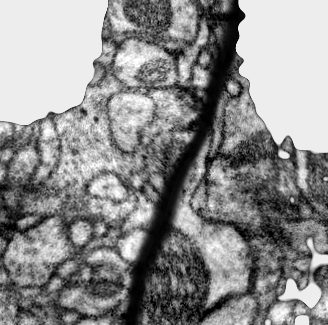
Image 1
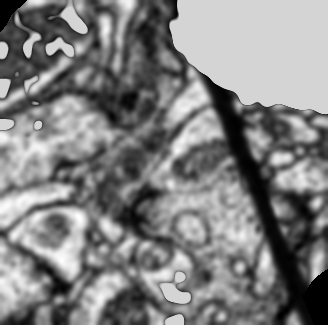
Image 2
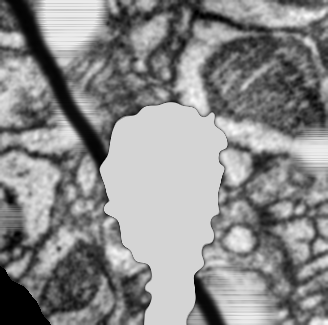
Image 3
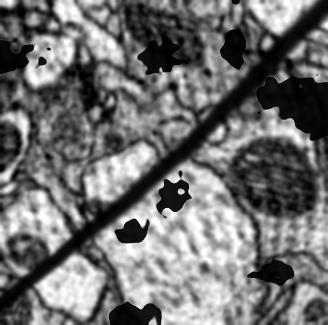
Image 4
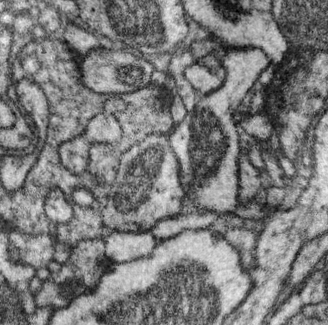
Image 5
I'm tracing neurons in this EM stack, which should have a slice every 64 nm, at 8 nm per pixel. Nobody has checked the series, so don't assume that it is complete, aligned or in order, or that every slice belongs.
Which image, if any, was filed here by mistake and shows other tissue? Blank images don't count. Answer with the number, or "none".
4

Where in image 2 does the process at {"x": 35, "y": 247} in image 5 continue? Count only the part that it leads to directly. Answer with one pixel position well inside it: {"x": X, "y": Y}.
{"x": 310, "y": 176}

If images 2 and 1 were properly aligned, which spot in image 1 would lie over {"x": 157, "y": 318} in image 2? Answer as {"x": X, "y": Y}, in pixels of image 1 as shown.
{"x": 125, "y": 26}

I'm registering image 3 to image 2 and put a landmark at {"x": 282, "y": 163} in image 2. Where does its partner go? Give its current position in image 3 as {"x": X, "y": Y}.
{"x": 279, "y": 219}

